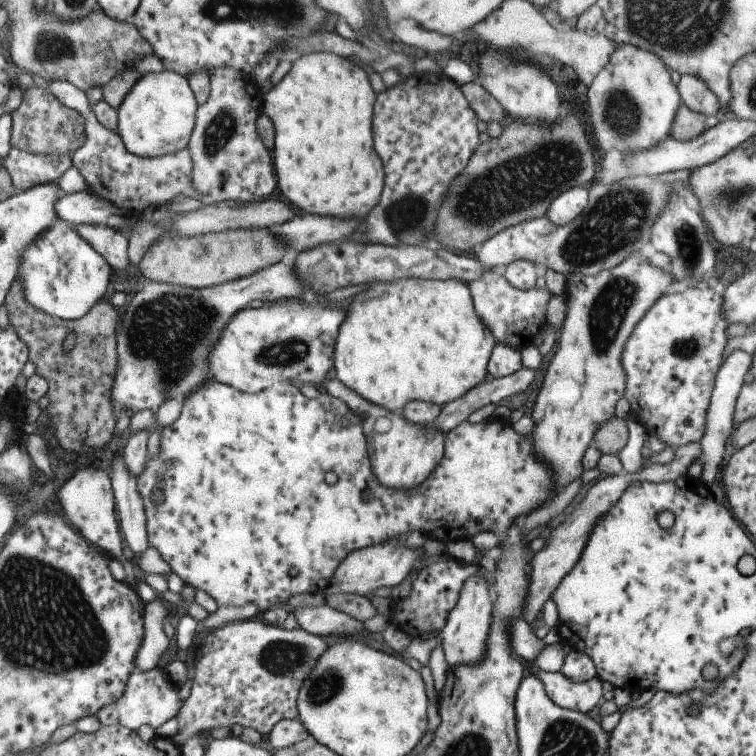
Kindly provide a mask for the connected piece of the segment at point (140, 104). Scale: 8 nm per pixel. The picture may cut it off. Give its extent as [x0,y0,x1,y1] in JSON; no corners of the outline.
[116,70,197,158]

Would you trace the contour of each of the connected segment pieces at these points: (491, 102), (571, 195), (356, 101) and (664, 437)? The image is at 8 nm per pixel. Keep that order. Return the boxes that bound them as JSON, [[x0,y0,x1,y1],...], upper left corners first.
[[458,80,505,125],[545,186,589,226],[262,52,383,220],[619,287,727,449]]

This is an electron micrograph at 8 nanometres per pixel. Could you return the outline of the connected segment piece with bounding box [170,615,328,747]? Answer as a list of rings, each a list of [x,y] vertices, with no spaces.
[[[259,615],[221,624],[209,630],[194,651],[194,677],[189,695],[175,714],[177,731],[170,737],[176,746],[197,732],[237,724],[266,737],[283,719],[297,719],[297,697],[301,683],[328,642],[299,628],[285,629],[263,621]]]

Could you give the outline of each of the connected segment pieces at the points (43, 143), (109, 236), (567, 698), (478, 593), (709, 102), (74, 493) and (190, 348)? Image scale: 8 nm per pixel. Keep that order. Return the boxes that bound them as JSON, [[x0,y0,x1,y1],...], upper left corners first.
[[9,87,85,154],[73,224,132,273],[535,669,602,714],[439,574,492,667],[675,74,719,116],[55,466,123,559],[109,249,303,416]]

